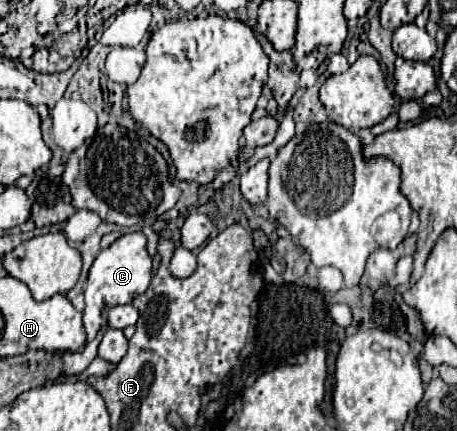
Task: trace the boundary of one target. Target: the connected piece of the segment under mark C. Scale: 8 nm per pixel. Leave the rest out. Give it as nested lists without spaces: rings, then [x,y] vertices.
[[[125,233],[111,247],[103,249],[93,261],[85,287],[85,309],[83,309],[83,325],[89,341],[93,341],[101,329],[107,329],[107,321],[105,321],[107,309],[119,303],[131,303],[137,295],[147,291],[153,267],[145,245],[147,239],[143,233]]]

